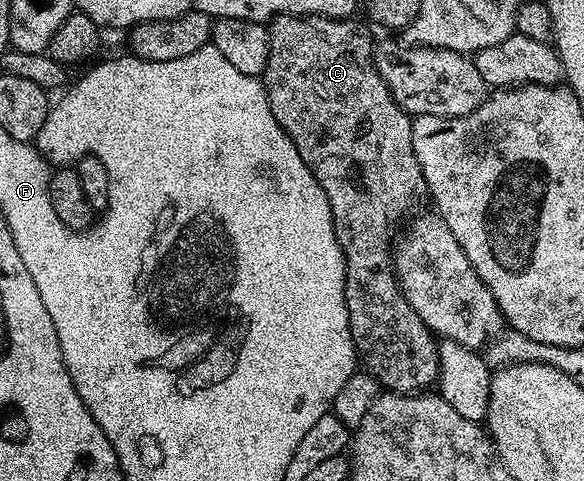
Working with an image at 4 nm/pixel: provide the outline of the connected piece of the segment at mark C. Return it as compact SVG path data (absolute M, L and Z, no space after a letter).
M275 16L268 24L270 53L264 73L264 87L276 122L286 131L288 138L296 146L300 158L306 163L308 170L316 178L316 182L320 182L320 186L328 198L328 206L332 210L332 222L336 230L336 242L344 254L344 262L346 263L344 298L348 306L348 322L352 330L352 342L358 351L361 367L363 369L366 367L386 387L383 389L387 393L422 394L429 389L426 387L430 383L433 385L438 378L439 341L435 334L426 327L426 323L416 314L416 310L412 310L412 306L408 306L408 298L404 298L402 288L398 285L398 279L395 276L392 245L395 243L396 233L399 231L400 225L411 215L410 207L413 206L414 199L426 192L426 183L422 177L420 166L416 162L416 150L412 150L412 117L392 98L384 78L378 73L376 44L370 41L365 26L357 24L356 21L357 19L354 18L331 20L328 16Z

